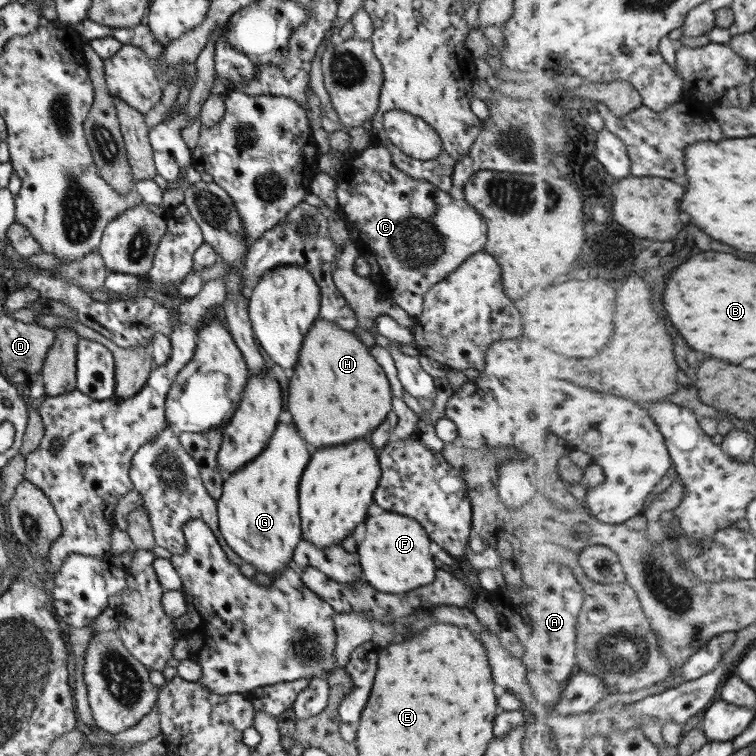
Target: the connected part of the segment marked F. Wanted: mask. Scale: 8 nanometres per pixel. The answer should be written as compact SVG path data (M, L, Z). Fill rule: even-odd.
M384 511L365 520L363 540L357 544L357 560L369 586L389 594L401 594L433 582L435 565L427 550L429 538L419 522L396 512Z

